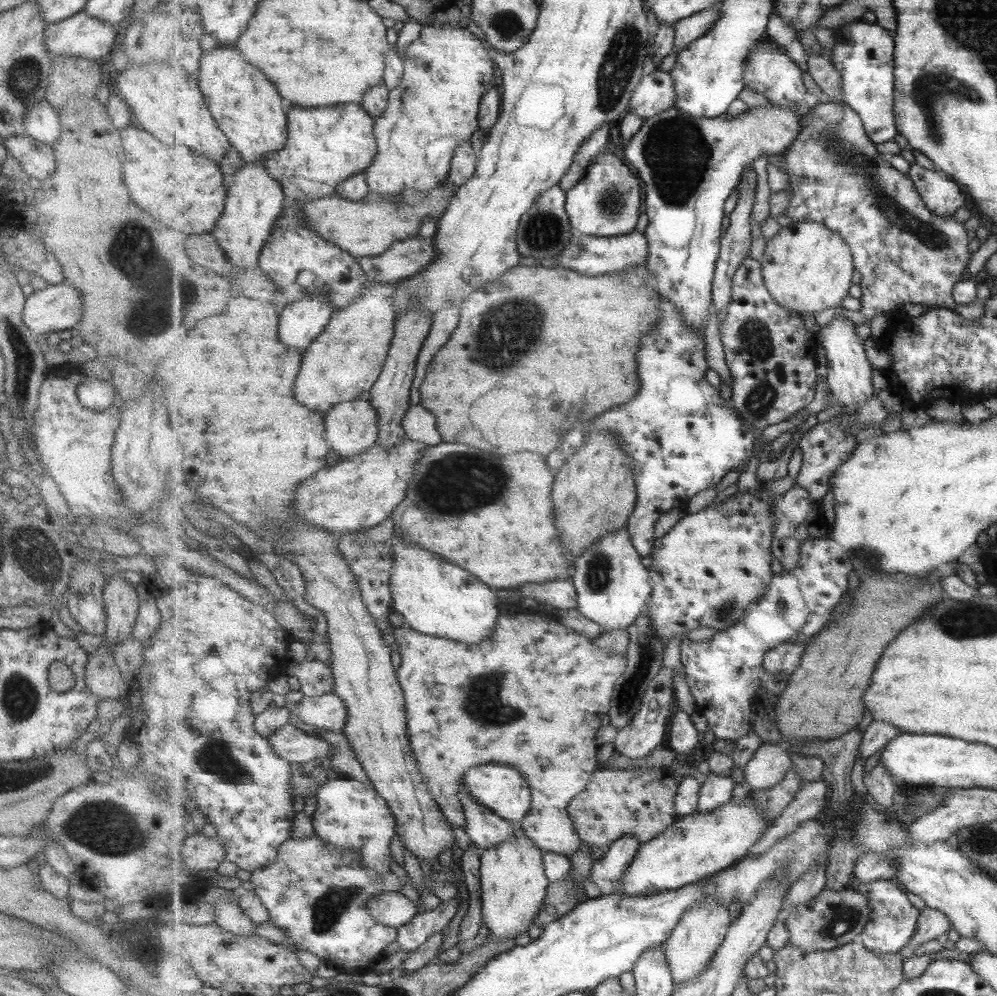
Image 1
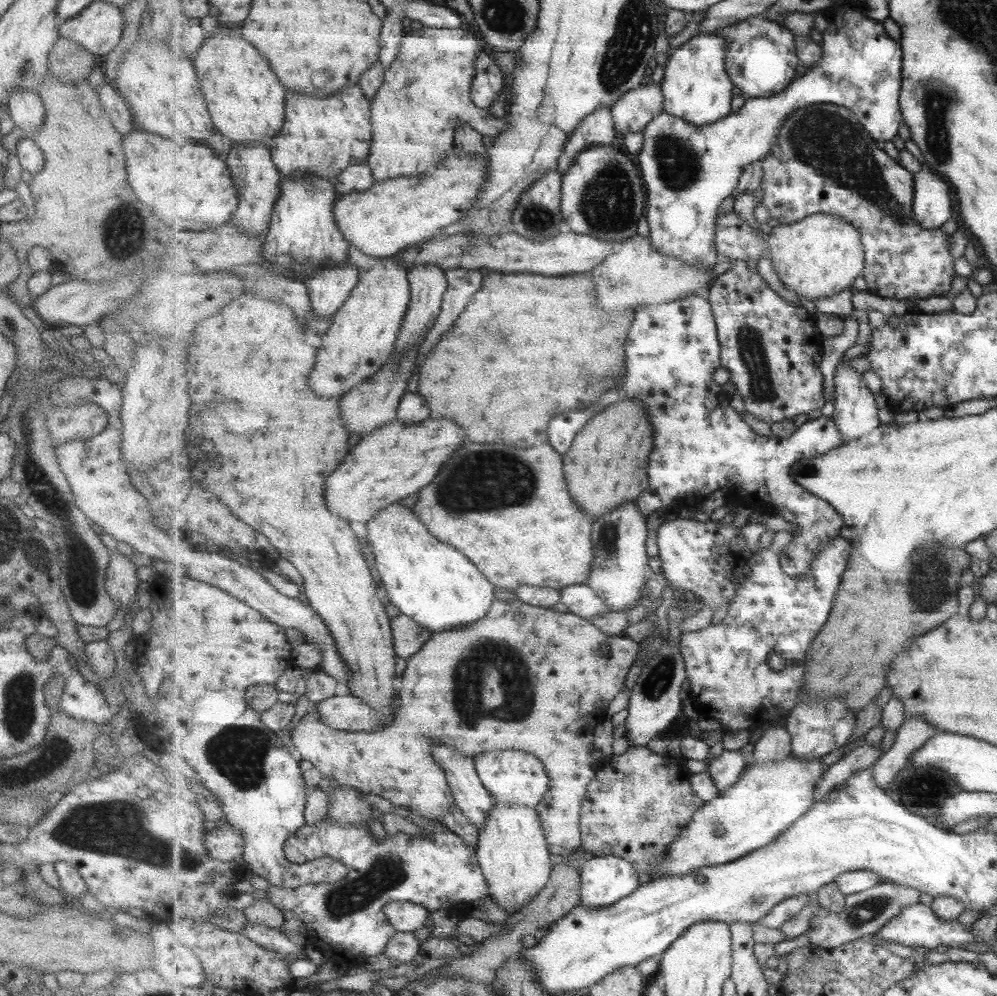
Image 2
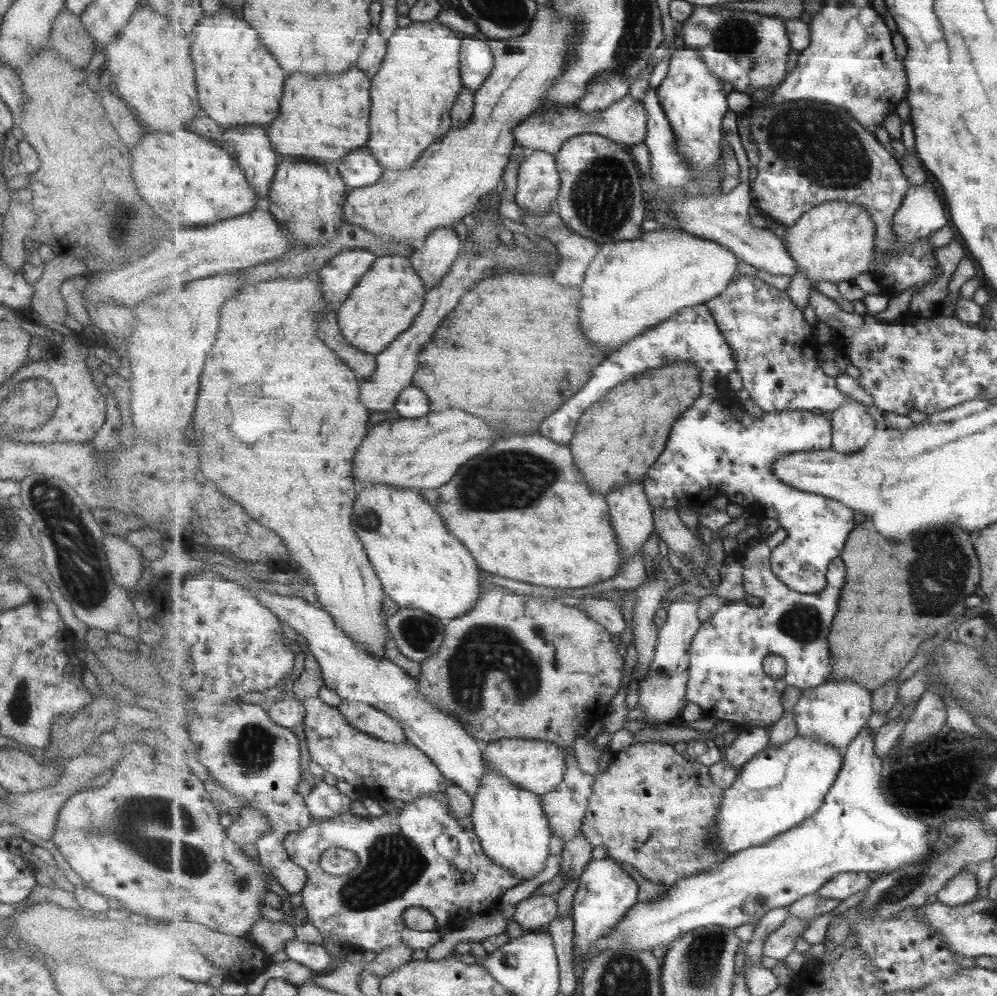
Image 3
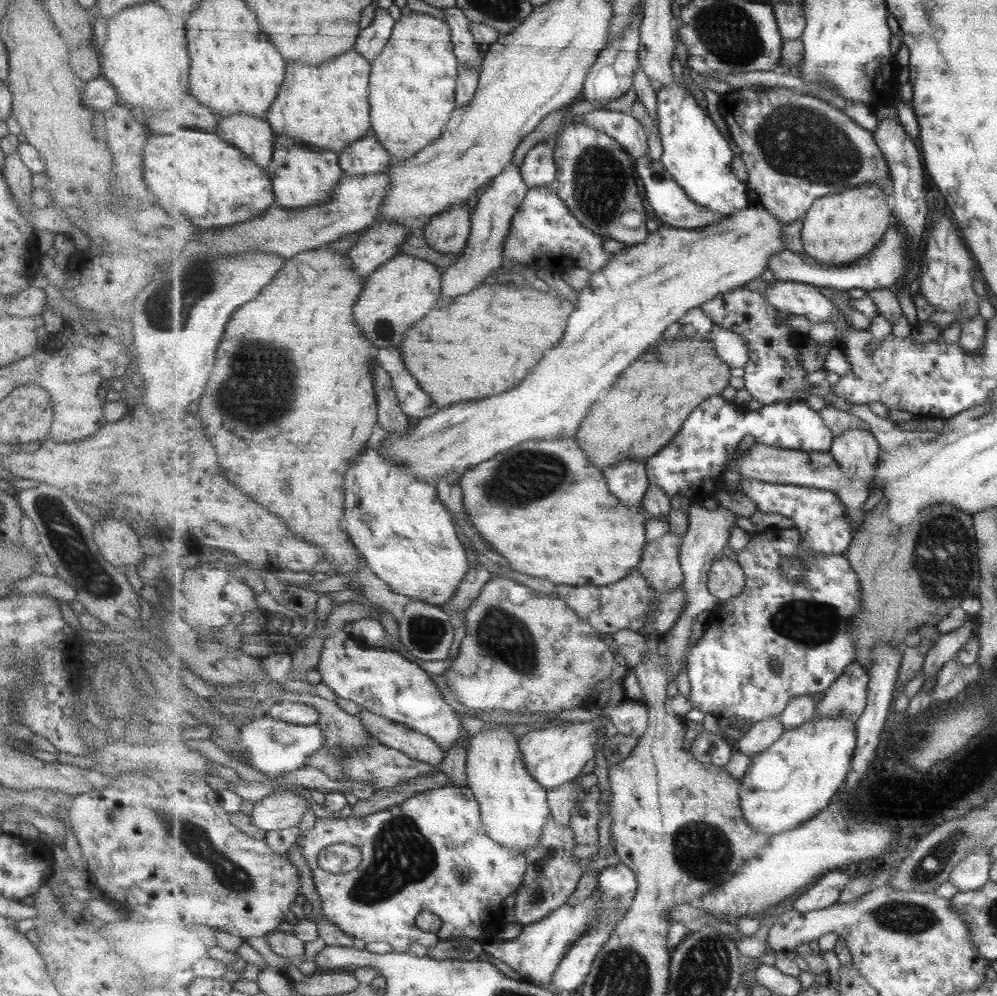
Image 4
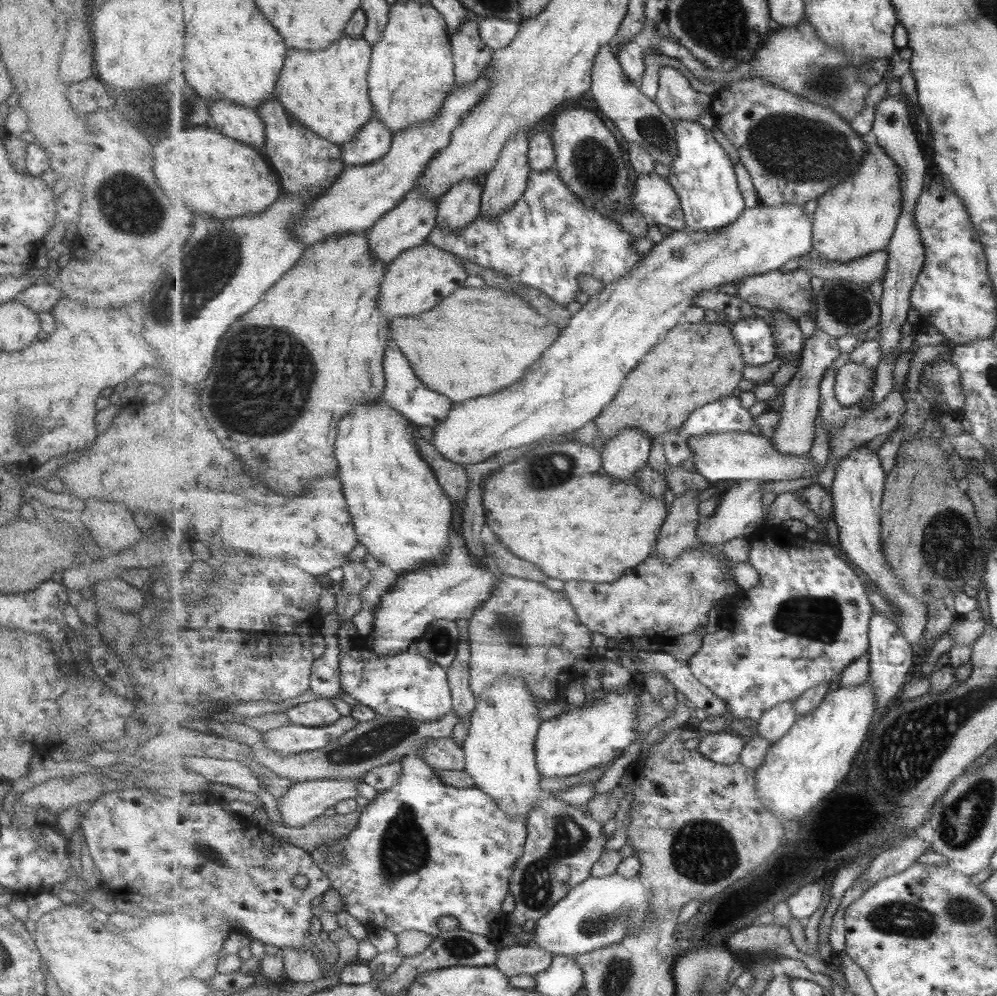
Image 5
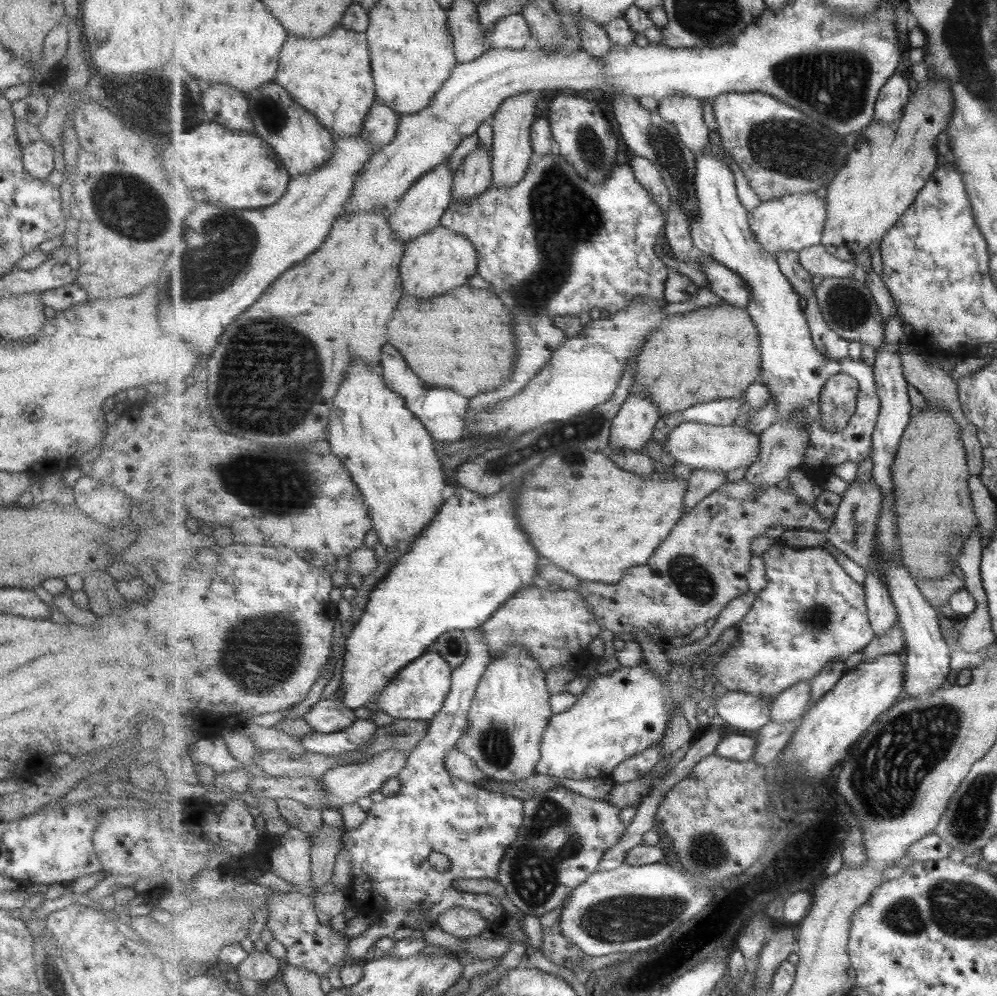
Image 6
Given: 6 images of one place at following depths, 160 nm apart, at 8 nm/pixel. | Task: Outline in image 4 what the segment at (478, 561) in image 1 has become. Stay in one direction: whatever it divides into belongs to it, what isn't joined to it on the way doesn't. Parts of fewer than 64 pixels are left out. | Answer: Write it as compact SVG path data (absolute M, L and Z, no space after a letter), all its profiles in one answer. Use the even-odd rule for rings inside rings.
M576 437L558 438L558 439L539 439L520 442L508 451L496 454L493 458L481 462L479 466L473 466L467 470L461 478L462 503L464 504L468 519L478 530L480 535L494 548L495 552L506 558L511 565L512 570L523 572L529 576L537 576L551 580L554 585L569 586L607 586L616 583L625 578L633 569L637 568L644 555L647 542L646 531L646 510L644 508L634 508L621 502L614 494L611 494L610 486L604 476L604 472L595 467L577 442Z

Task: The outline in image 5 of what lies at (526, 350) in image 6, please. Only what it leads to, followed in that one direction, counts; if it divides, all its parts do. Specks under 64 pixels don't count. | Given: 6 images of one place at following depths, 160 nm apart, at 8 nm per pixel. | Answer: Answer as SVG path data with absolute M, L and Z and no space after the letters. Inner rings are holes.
M551 168L545 172L532 171L527 192L513 210L502 214L501 217L488 216L485 219L480 215L473 224L458 232L437 227L427 242L442 247L443 250L449 250L457 257L470 260L480 267L490 268L508 276L510 281L542 290L565 306L569 302L575 302L575 294L579 292L579 276L589 274L607 286L633 271L644 257L634 249L634 242L637 240L639 236L623 230L620 223L615 222L610 215L586 206L586 203L563 182L557 169ZM655 171L639 174L633 185L634 209L642 212L651 225L662 224L674 231L687 228L686 214L674 186Z

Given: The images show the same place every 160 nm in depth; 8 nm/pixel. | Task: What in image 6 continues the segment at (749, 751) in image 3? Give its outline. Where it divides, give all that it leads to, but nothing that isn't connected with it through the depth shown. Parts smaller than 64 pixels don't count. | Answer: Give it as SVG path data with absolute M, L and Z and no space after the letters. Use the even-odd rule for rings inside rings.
M800 682L784 690L773 702L771 721L777 724L796 722L808 711L812 699L810 682Z

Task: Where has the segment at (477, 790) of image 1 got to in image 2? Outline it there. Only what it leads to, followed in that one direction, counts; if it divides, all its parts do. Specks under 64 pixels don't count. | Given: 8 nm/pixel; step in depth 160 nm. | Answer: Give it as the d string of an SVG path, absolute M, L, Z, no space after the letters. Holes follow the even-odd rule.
M499 750L484 752L474 757L477 772L485 788L498 800L506 804L518 804L536 809L550 789L550 775L542 759L525 750Z

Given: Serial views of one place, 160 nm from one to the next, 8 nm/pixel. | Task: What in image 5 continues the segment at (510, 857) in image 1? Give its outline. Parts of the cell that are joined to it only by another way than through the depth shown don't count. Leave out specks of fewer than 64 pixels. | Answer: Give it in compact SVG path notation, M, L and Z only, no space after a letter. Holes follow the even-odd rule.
M508 676L500 680L478 698L478 705L472 713L472 727L462 748L466 754L466 771L475 779L476 787L489 794L503 811L507 811L507 815L511 815L511 819L529 815L545 796L536 761L536 742L543 722L537 715L540 708L521 677Z

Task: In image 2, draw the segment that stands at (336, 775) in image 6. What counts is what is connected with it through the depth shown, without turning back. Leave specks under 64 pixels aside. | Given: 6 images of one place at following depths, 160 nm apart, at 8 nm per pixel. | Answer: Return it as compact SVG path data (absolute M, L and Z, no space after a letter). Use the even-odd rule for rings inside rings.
M220 825L207 832L207 853L211 858L229 864L235 858L243 856L245 839L243 834L235 831L233 825Z

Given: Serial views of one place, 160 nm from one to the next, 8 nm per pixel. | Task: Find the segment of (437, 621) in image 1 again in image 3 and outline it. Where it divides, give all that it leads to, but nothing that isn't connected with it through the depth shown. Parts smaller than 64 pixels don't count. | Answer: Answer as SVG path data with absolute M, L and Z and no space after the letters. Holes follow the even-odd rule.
M385 484L363 486L354 504L354 529L366 547L370 561L382 579L384 591L403 608L420 608L425 613L449 622L474 611L481 604L484 572L471 551L446 527L436 507L425 501L417 490Z

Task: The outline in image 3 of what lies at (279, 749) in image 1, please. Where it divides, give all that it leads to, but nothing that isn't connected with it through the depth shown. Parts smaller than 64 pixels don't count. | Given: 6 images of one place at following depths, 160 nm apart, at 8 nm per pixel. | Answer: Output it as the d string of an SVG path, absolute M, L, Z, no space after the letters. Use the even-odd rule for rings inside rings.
M494 586L483 592L481 604L474 611L465 614L463 617L452 619L447 622L446 635L440 649L431 656L428 656L420 666L420 675L418 678L418 691L428 698L435 708L442 712L450 714L453 718L468 726L468 730L474 734L474 738L481 742L482 745L492 743L501 739L521 738L545 740L554 742L560 748L564 748L566 752L566 762L568 762L566 773L564 774L561 784L552 793L542 796L543 809L546 812L547 819L550 820L551 831L553 836L565 841L565 843L573 841L577 835L582 832L583 822L586 818L587 807L589 806L590 796L594 793L596 785L596 777L583 772L577 764L577 754L575 754L575 740L577 740L582 726L594 724L601 721L605 714L608 714L611 701L619 694L619 690L623 688L623 678L625 678L625 658L619 654L619 646L613 642L610 630L606 626L599 624L587 612L579 606L568 606L561 600L546 600L545 598L533 598L532 596L522 596L516 594L503 586ZM319 696L308 698L303 703L308 712L304 727L310 758L321 765L325 772L336 776L338 781L351 784L359 795L377 799L380 797L400 799L406 804L418 798L425 798L430 794L446 793L448 778L438 773L438 770L431 763L430 757L420 748L411 743L397 745L392 742L385 742L384 740L372 737L366 732L361 732L357 728L353 728L338 707L327 704Z

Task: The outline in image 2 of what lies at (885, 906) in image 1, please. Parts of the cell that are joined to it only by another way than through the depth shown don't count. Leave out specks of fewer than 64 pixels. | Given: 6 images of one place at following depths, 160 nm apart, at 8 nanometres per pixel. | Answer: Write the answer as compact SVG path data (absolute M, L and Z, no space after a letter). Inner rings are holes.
M917 903L903 907L896 917L888 920L887 924L876 932L876 938L912 948L925 947L925 949L931 950L936 949L937 946L945 946L947 948L963 948L965 950L967 945L964 944L974 942L973 932L973 924L963 927L957 919L946 920L945 918L939 918L934 913L932 905L926 906L925 904Z

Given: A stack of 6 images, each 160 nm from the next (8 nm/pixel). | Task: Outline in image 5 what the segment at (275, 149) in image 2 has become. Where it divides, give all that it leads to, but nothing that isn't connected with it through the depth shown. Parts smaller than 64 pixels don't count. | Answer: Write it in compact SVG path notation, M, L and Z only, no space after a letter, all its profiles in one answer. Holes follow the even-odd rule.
M343 38L319 52L291 50L275 97L294 119L311 128L319 137L340 146L351 142L374 115L369 81L372 47L365 38Z

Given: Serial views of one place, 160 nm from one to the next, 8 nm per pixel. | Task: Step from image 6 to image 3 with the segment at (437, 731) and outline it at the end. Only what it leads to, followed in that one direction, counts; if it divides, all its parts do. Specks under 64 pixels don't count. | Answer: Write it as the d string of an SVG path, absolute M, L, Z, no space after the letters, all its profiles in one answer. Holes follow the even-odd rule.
M445 792L406 803L399 814L383 814L376 818L344 813L329 819L313 819L307 829L288 835L285 842L287 854L292 862L308 872L301 904L308 914L307 920L321 931L323 937L377 955L385 952L388 946L399 943L405 943L413 950L428 952L442 939L443 933L459 931L465 921L497 911L497 901L503 893L525 882L487 856L475 831L472 816L455 818ZM333 847L353 851L359 857L360 866L350 875L335 877L325 874L319 866L319 860L326 850ZM411 907L424 908L436 916L438 930L421 932L407 928L402 914Z

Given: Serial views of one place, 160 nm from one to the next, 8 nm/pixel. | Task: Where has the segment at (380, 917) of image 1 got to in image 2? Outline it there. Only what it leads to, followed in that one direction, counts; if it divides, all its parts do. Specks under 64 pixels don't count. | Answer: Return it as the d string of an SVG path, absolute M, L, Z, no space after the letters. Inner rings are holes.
M393 901L385 906L385 913L397 932L424 933L424 926L427 924L427 918L431 912L420 904Z

